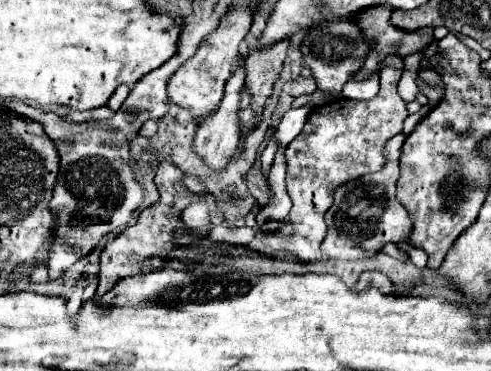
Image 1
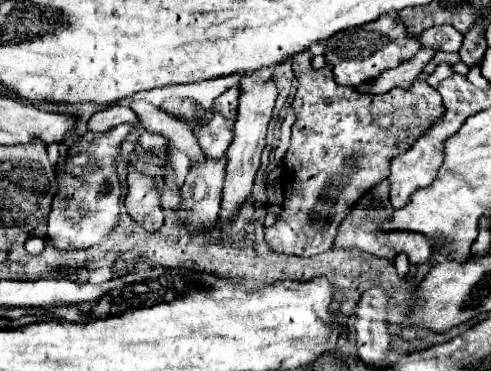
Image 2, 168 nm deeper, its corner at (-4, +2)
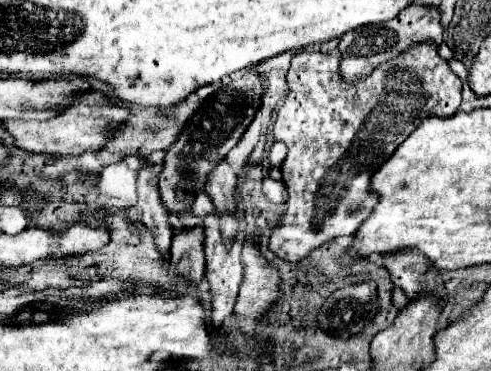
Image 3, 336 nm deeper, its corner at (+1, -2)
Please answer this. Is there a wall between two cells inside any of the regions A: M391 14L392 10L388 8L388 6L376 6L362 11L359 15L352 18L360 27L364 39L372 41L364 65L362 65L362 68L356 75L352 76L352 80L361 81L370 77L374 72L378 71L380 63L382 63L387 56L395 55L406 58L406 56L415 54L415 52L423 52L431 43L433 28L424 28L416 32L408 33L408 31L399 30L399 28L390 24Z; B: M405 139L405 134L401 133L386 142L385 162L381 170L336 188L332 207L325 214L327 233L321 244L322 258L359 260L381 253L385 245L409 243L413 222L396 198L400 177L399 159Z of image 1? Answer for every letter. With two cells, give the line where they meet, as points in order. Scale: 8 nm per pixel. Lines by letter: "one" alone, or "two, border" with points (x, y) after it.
A: one
B: one

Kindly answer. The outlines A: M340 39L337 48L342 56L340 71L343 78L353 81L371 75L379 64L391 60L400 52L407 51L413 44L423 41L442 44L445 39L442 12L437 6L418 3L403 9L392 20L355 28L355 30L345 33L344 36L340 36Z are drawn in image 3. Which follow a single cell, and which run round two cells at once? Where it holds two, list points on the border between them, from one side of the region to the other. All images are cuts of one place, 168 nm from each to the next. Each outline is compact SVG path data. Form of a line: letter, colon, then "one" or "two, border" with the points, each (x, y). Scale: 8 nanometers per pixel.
A: one

